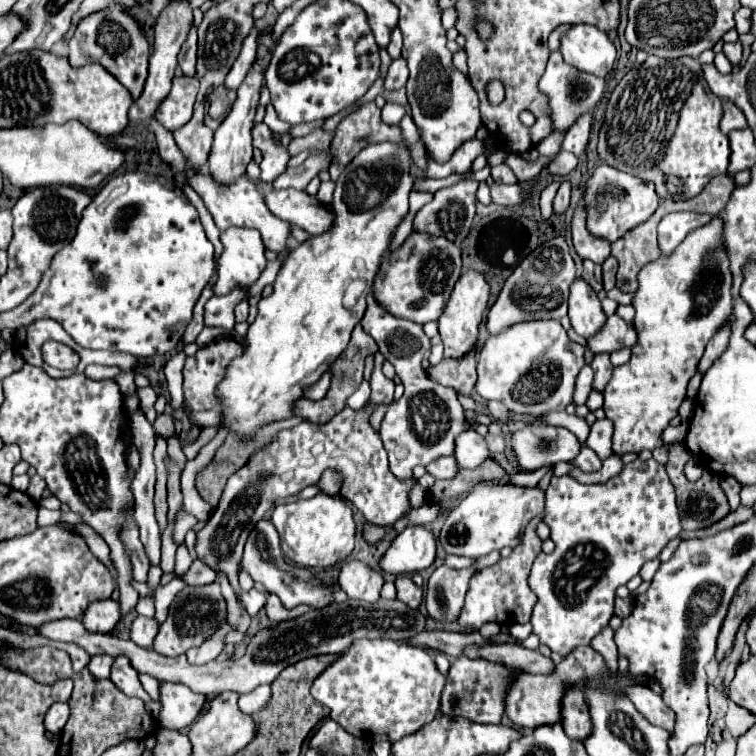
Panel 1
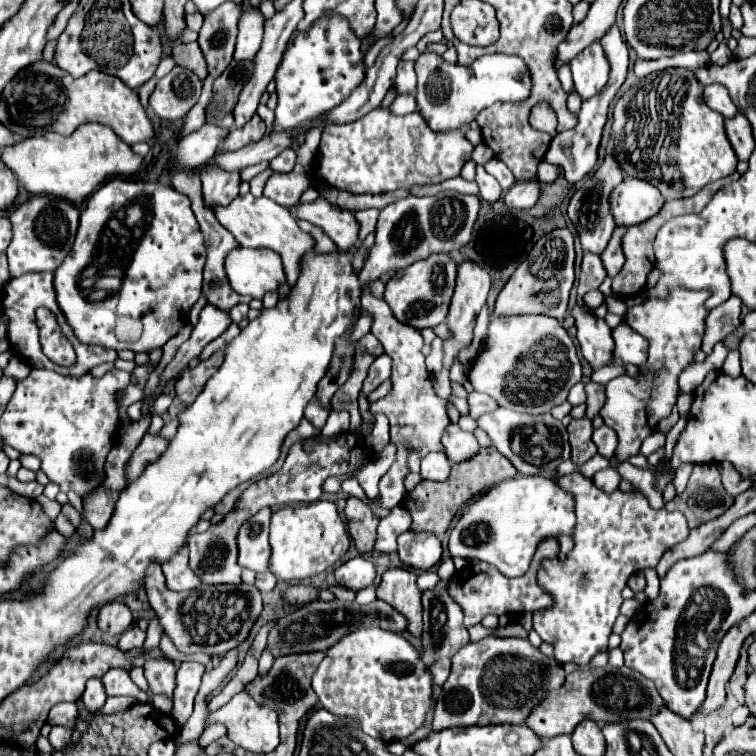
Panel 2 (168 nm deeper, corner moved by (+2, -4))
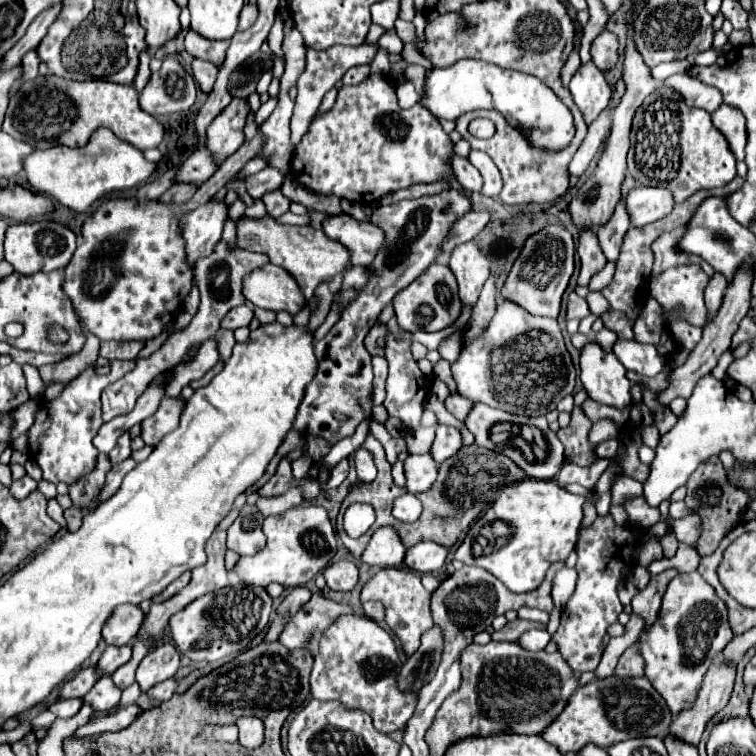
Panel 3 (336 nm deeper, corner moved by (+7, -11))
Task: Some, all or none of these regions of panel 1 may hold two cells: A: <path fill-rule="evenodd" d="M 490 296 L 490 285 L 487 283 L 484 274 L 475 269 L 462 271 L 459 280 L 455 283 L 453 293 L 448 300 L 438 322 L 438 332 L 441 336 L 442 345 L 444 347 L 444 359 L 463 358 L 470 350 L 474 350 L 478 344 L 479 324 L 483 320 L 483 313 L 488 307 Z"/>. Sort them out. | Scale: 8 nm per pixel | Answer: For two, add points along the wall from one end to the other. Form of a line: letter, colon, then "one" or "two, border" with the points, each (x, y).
A: one

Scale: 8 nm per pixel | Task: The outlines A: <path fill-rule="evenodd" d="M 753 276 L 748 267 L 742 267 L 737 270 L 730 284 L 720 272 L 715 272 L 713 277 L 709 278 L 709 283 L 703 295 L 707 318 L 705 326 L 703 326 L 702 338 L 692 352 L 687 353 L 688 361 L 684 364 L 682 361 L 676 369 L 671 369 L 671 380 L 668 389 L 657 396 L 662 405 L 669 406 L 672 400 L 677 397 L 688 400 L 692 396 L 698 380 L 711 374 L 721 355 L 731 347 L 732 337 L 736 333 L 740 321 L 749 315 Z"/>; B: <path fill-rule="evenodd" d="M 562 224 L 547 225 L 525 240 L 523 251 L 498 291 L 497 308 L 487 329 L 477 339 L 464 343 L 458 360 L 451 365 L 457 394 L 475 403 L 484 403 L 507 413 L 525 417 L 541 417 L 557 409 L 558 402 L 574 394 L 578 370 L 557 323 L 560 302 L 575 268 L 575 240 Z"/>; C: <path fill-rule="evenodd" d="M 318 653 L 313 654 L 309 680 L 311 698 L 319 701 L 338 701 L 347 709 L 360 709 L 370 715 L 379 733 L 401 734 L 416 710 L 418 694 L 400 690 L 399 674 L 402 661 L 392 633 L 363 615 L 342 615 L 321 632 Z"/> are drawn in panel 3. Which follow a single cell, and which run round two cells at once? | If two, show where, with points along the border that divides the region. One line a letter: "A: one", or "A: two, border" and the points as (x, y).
A: two, border (729, 284), (725, 288), (723, 299), (715, 316), (705, 324)
B: two, border (498, 299), (516, 302), (531, 314), (555, 319)
C: one

